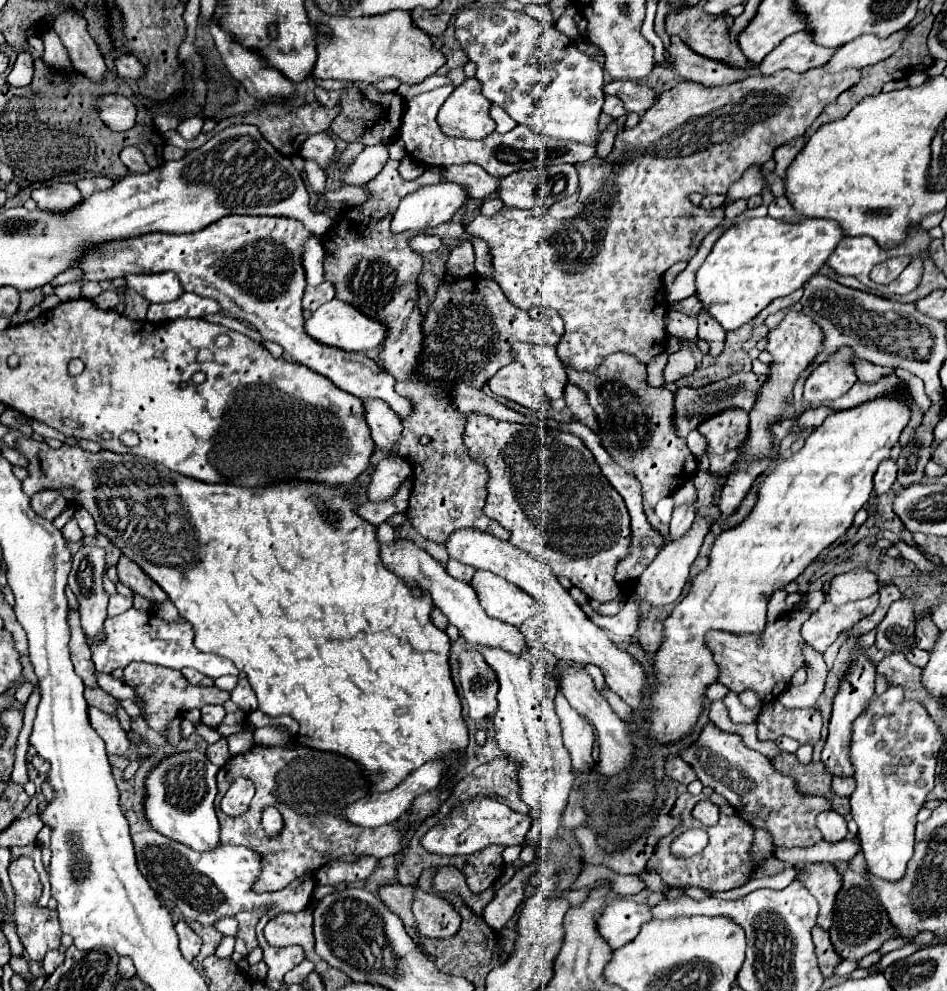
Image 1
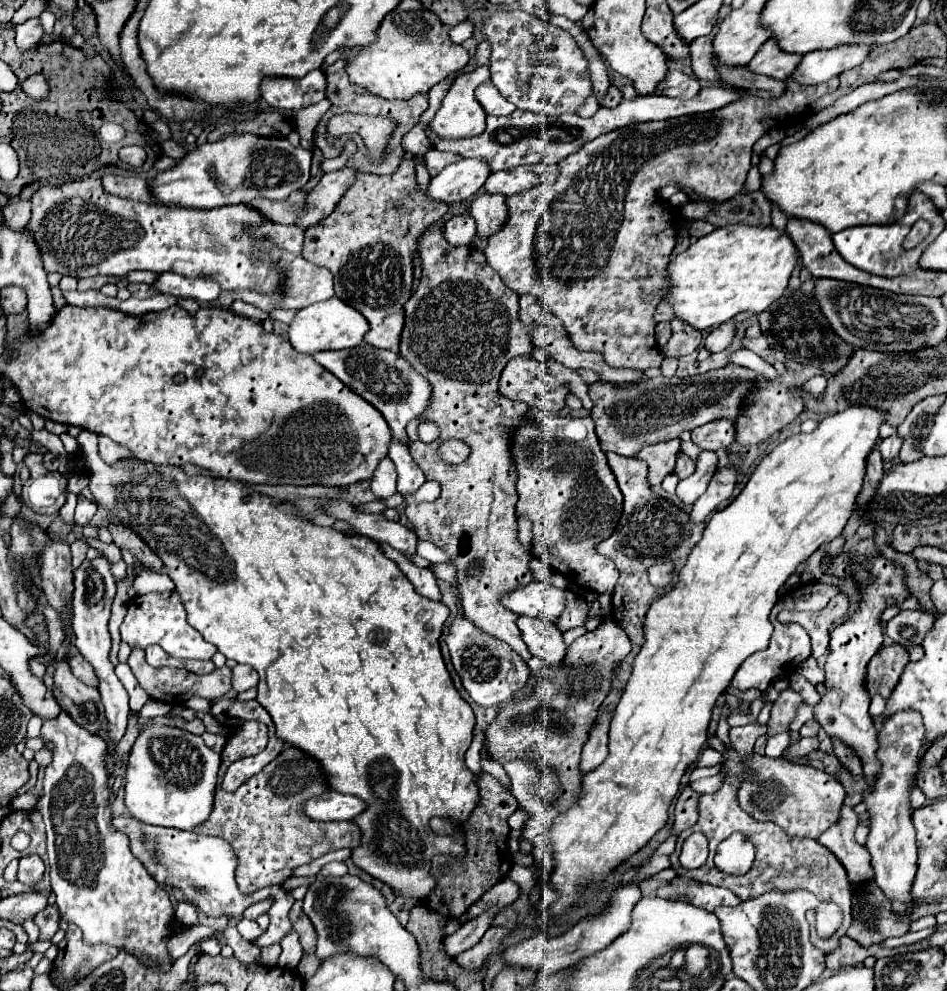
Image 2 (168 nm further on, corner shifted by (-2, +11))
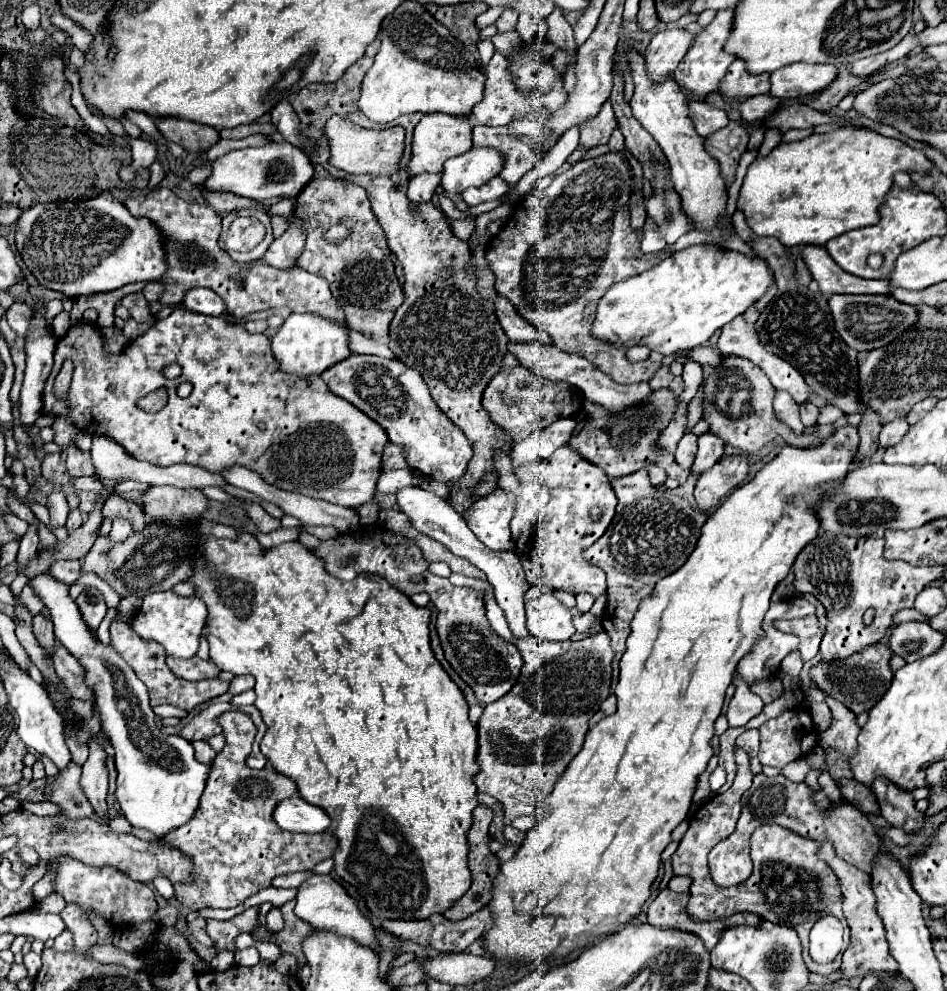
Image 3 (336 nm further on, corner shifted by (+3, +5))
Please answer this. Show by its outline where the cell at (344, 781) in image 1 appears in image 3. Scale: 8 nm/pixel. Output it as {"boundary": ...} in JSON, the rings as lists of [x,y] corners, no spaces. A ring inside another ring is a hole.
{"boundary":[[[237,709],[217,717],[223,727],[225,747],[211,763],[199,807],[185,825],[161,837],[161,843],[177,847],[193,863],[193,881],[179,883],[175,889],[175,899],[189,909],[237,907],[263,887],[269,887],[273,877],[309,871],[319,861],[329,859],[337,845],[327,833],[287,833],[273,823],[273,807],[281,799],[297,795],[297,785],[277,771],[255,771],[245,765],[251,743],[249,719],[247,713]]]}

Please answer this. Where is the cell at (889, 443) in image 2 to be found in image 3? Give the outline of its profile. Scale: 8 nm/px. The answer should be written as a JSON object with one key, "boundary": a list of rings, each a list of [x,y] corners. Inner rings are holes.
{"boundary":[[[895,417],[893,421],[885,423],[881,433],[879,433],[879,443],[881,447],[891,447],[895,443],[899,443],[903,439],[903,435],[907,433],[909,429],[909,423],[907,423],[907,417]]]}

